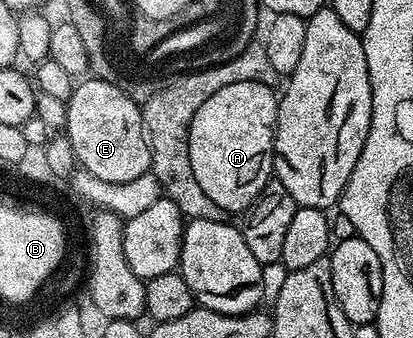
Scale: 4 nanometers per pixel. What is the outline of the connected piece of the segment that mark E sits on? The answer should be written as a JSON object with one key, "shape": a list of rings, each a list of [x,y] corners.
{"shape":[[[95,76],[85,77],[81,82],[84,83],[81,86],[79,83],[66,99],[66,137],[73,159],[86,172],[106,181],[132,181],[149,173],[151,152],[144,137],[141,107],[135,97]]]}

